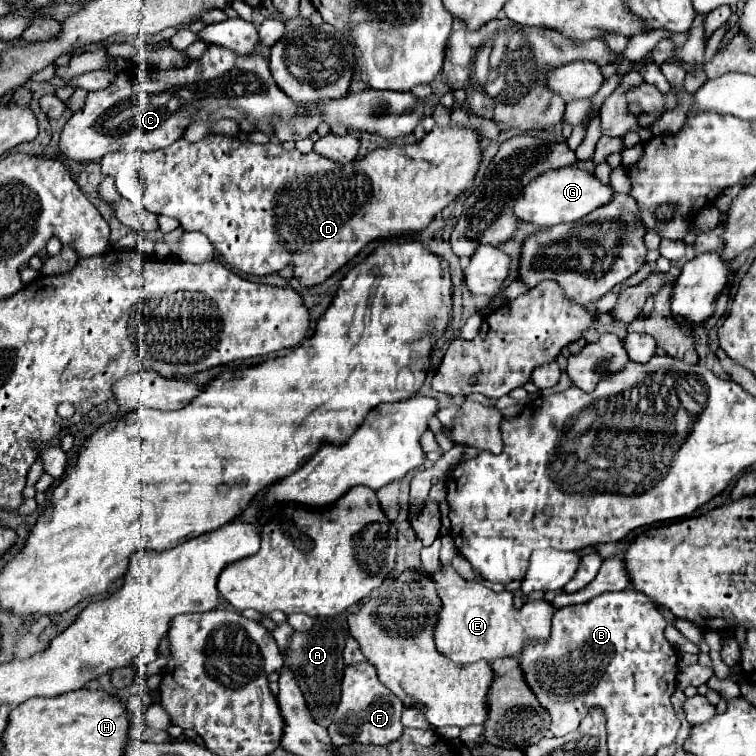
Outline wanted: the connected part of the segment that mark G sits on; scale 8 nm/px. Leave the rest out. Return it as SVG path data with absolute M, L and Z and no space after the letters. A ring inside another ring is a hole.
M569 166L569 168L545 172L537 180L529 182L529 186L525 186L521 190L521 194L517 196L515 206L513 206L513 214L523 222L531 222L539 228L549 228L555 224L581 220L583 216L587 216L595 208L607 204L611 200L611 196L613 196L611 186L601 184L591 172Z

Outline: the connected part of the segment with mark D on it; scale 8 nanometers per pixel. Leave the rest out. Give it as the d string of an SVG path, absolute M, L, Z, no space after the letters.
M435 126L425 138L417 144L405 144L405 146L389 146L389 148L377 148L369 152L363 158L357 158L349 164L333 164L333 160L325 160L325 156L317 156L315 150L303 154L297 148L295 150L285 150L281 144L253 144L253 142L241 142L237 138L229 138L223 134L209 134L203 140L191 144L183 138L175 140L171 146L163 150L153 150L153 152L143 152L141 156L141 168L143 168L143 204L149 212L153 214L165 214L171 218L177 218L183 230L197 230L203 232L211 244L217 248L217 252L225 258L225 262L241 272L255 274L255 276L267 276L283 270L285 266L293 268L293 276L299 280L301 286L311 288L321 282L325 282L329 276L333 276L339 268L343 268L347 262L351 262L369 242L379 240L379 238L391 238L391 236L403 236L403 234L413 234L421 232L429 226L429 222L455 198L459 198L475 178L475 172L481 162L481 144L479 144L479 134L461 128L461 126Z

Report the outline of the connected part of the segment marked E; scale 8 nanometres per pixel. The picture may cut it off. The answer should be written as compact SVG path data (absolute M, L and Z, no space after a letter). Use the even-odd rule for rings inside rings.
M441 566L429 574L435 582L437 596L441 596L441 610L437 612L435 644L441 656L469 664L477 660L493 662L497 658L519 656L527 640L547 638L551 630L551 616L555 608L545 602L525 602L519 610L513 606L511 592L493 592L479 582L467 582L451 566Z

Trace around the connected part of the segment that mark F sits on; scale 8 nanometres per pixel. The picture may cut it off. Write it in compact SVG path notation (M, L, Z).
M361 662L357 666L345 668L343 678L343 698L337 706L335 720L329 726L329 736L335 746L349 746L349 744L389 744L401 738L403 724L401 724L401 700L379 682L375 668L369 662Z

